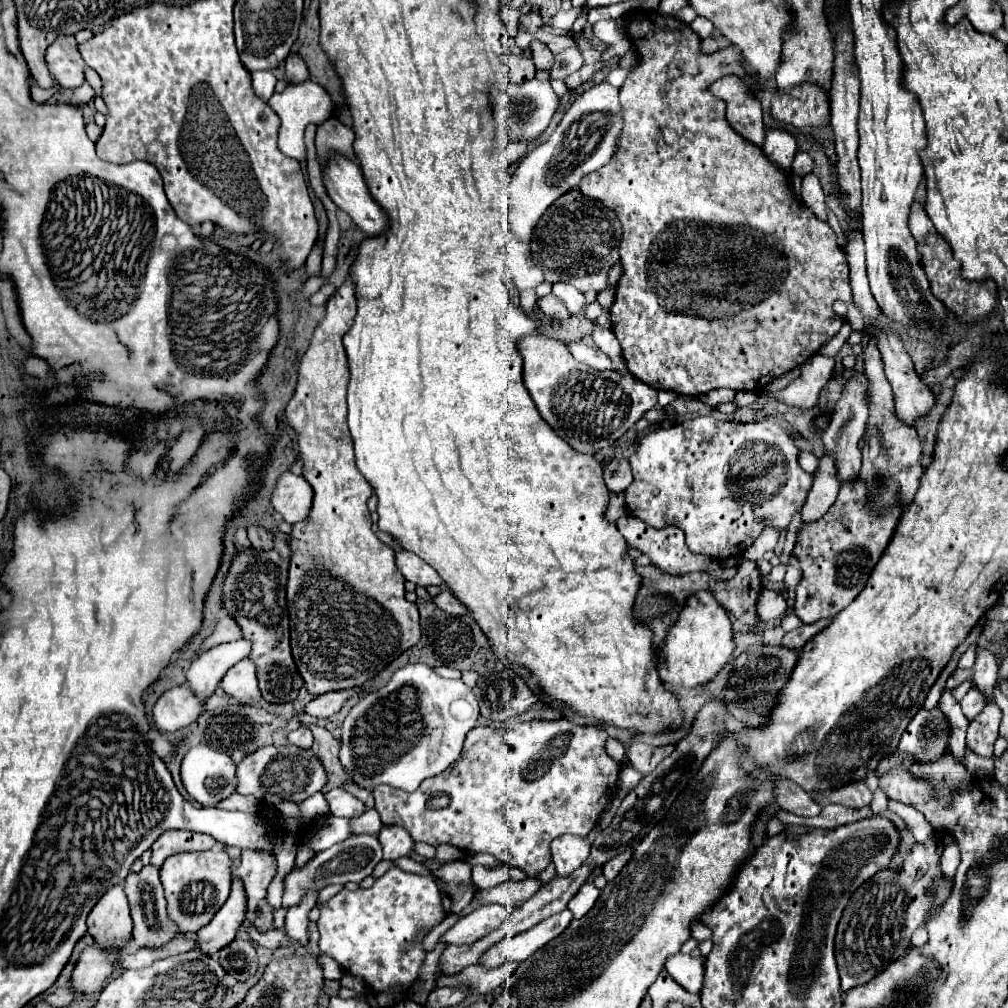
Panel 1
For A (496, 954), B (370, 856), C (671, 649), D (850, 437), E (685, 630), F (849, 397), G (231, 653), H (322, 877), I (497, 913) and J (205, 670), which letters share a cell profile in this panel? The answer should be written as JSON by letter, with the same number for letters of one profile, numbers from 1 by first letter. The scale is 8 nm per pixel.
{"A":1,"B":2,"C":3,"D":4,"E":3,"F":4,"G":5,"H":2,"I":6,"J":5}

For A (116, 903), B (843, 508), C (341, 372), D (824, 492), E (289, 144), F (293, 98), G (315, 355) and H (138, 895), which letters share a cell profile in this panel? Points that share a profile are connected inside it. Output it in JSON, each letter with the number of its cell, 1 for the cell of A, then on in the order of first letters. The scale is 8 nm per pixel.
{"A":1,"B":2,"C":3,"D":4,"E":5,"F":5,"G":3,"H":6}

